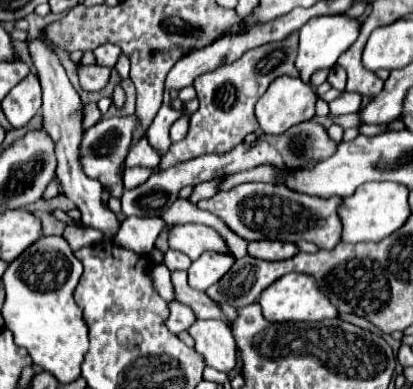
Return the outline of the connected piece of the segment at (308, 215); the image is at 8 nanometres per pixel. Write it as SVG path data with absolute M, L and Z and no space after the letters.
M239 184L227 192L217 192L217 196L209 200L201 200L197 206L221 218L227 228L231 228L237 236L247 242L253 240L283 240L283 242L299 242L309 240L319 248L331 250L341 242L341 220L337 208L341 206L341 198L309 198L307 194L297 194L293 190L285 190L285 186L277 184Z

